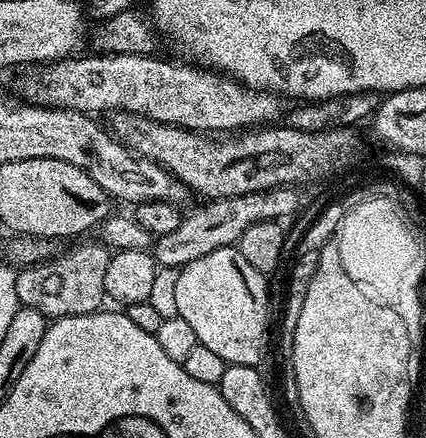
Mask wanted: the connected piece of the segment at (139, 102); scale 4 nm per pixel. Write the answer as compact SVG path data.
M90 53L84 59L80 57L72 57L69 59L60 59L54 63L46 65L39 65L34 68L35 72L24 77L19 83L19 91L24 95L26 102L31 105L38 105L40 107L68 107L74 111L86 111L88 113L99 113L95 111L133 111L138 115L149 116L155 119L158 123L173 123L178 127L186 127L188 131L202 131L204 133L233 133L238 129L249 129L254 125L267 125L272 121L278 120L284 114L285 106L283 107L284 100L280 98L276 92L273 91L260 91L258 87L247 87L246 84L239 82L238 79L224 75L223 72L214 69L208 69L198 65L188 65L183 63L170 63L167 59L155 59L154 54L149 55L105 55L102 53Z

